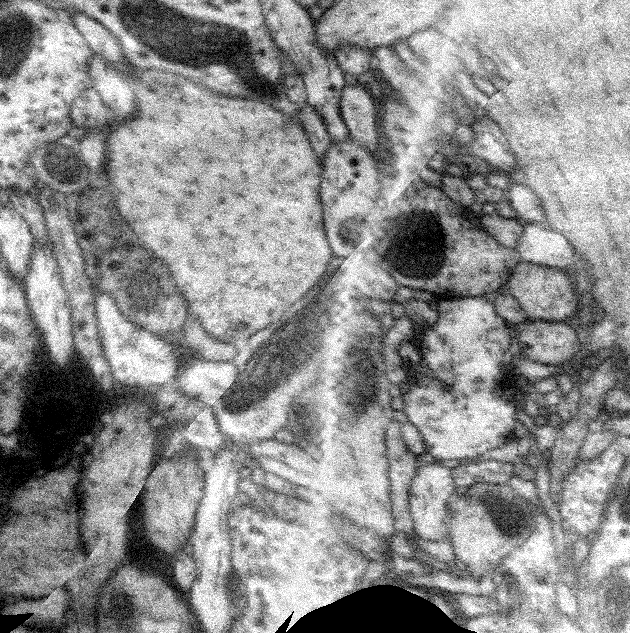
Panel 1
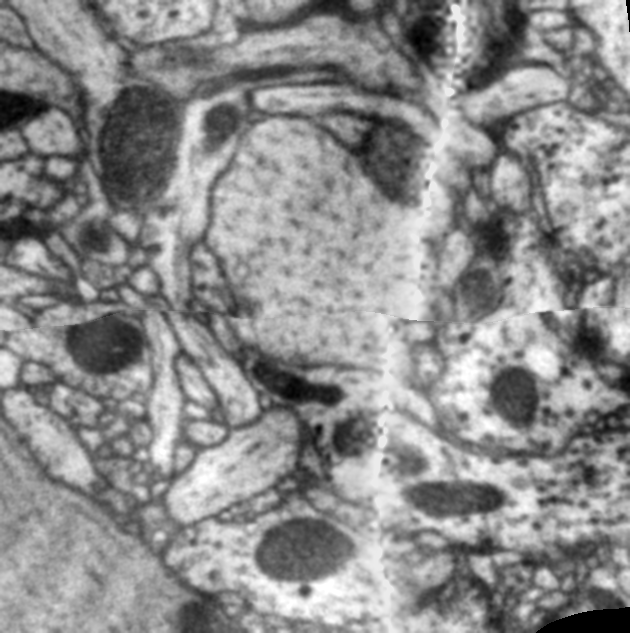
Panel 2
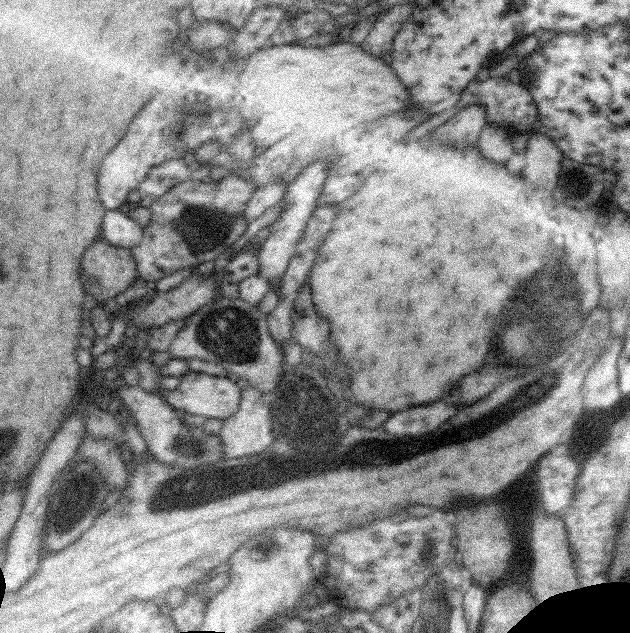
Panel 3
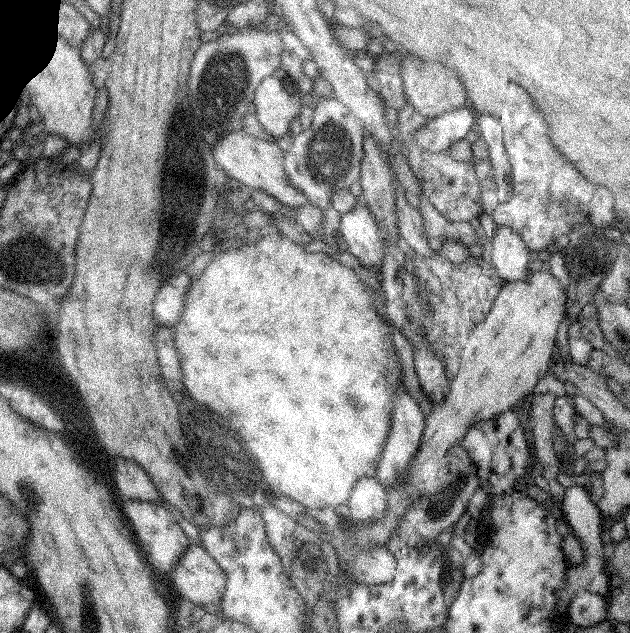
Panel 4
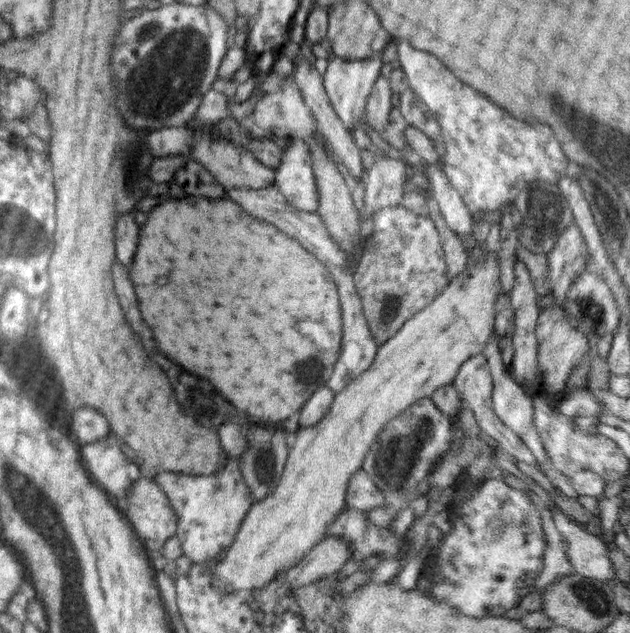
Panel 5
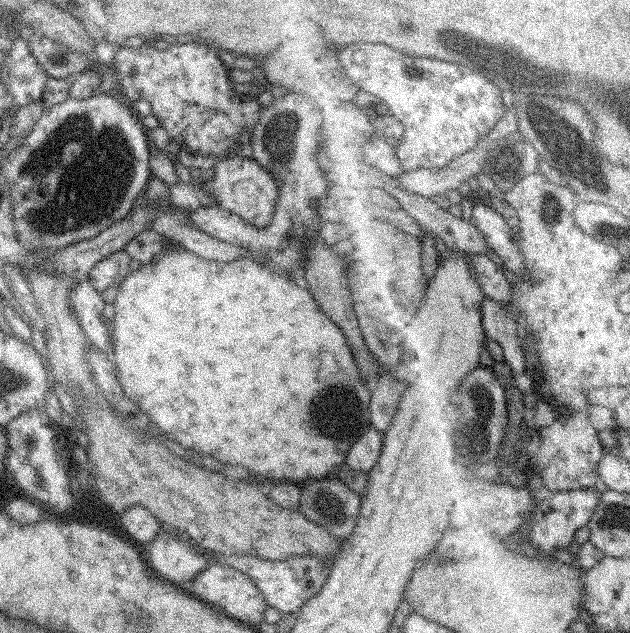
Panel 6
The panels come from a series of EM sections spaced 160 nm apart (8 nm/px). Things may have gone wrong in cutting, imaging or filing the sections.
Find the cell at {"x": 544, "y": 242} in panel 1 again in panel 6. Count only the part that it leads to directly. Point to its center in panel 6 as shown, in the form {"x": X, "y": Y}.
{"x": 284, "y": 144}

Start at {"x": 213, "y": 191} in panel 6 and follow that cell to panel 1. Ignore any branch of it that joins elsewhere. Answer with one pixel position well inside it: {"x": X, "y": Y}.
{"x": 324, "y": 83}

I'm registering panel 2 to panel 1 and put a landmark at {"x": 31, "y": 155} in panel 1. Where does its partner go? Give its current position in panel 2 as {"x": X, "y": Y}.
{"x": 508, "y": 292}

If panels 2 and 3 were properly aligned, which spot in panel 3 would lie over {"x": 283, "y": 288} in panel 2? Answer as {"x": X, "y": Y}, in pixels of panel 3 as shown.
{"x": 388, "y": 209}

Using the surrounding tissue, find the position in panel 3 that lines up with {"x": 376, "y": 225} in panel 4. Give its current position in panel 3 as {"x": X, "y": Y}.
{"x": 253, "y": 264}

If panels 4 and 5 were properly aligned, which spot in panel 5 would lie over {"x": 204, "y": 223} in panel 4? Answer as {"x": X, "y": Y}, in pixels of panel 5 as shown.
{"x": 150, "y": 191}

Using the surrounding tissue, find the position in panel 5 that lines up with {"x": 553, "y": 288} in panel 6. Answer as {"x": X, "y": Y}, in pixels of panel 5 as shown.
{"x": 533, "y": 363}

